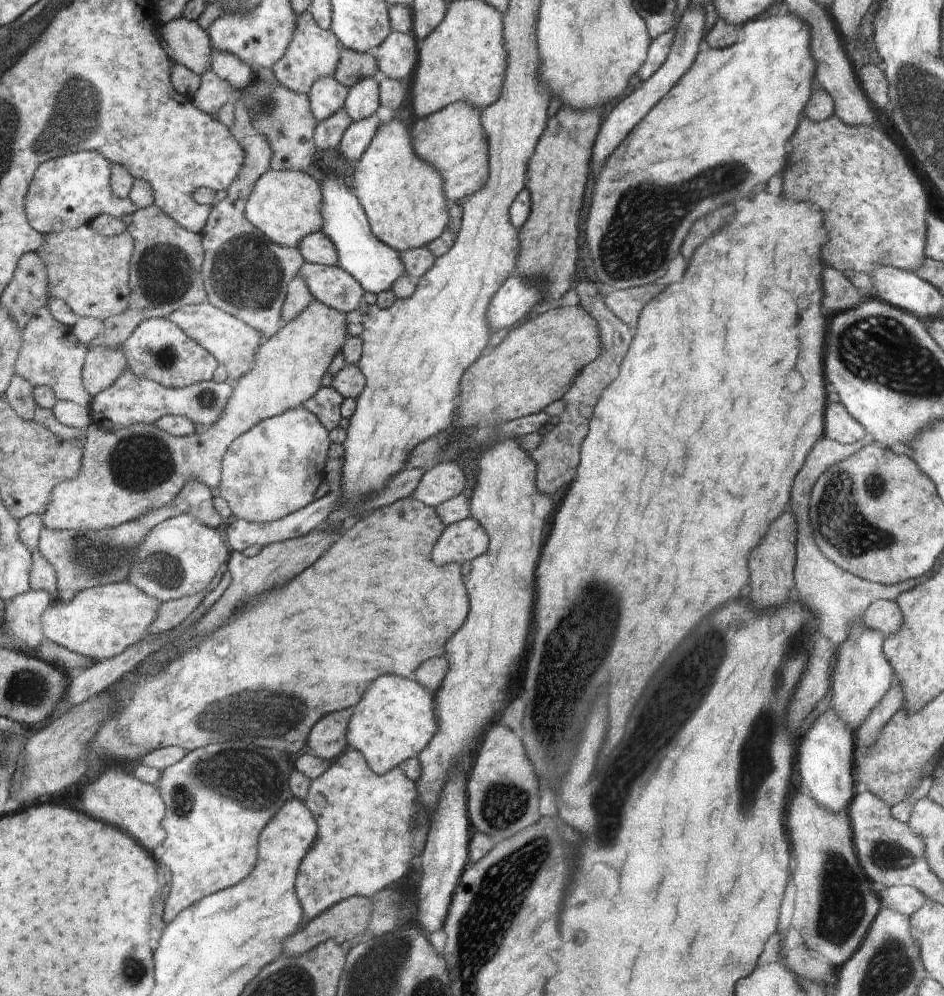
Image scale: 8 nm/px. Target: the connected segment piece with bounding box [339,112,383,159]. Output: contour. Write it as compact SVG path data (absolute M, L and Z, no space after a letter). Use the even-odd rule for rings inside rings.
M376 112L360 120L352 121L352 124L344 131L339 151L346 158L358 159L368 148L376 134L377 128L383 124Z

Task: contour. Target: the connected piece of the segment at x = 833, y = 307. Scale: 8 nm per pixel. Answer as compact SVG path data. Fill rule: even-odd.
M824 266L821 272L823 282L822 314L832 316L837 312L856 306L864 298L856 290L854 284L844 276L842 271ZM830 308L830 314L828 314Z

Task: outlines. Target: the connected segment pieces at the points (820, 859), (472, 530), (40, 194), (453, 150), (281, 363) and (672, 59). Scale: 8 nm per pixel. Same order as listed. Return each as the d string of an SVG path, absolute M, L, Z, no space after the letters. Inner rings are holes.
M800 782L800 786L790 796L786 824L788 824L790 844L792 844L792 858L794 858L792 882L796 888L792 928L799 932L809 949L816 950L818 954L824 956L824 960L839 969L860 948L872 921L882 907L878 893L871 887L871 882L867 879L854 852L849 812L835 813L819 807L809 788L804 782Z
M472 516L446 526L437 540L432 556L438 564L473 561L489 550L489 533Z
M96 151L70 153L42 163L33 174L33 182L25 196L25 215L30 226L46 235L64 232L92 223L98 215L121 219L140 210L129 197L112 194L111 162Z
M452 103L448 107L441 108L434 115L418 119L410 131L414 152L441 173L444 181L445 198L448 203L463 202L475 192L480 191L488 182L489 141L485 129L482 128L479 114L480 110L475 109L468 103Z
M313 299L276 335L261 343L254 356L253 370L233 384L225 414L208 430L175 437L155 424L138 423L118 431L91 424L86 428L81 472L52 488L51 500L41 515L42 524L61 531L112 528L138 518L149 508L169 503L190 479L217 488L221 482L221 464L233 440L261 420L281 415L312 399L320 390L320 380L332 358L340 352L344 338L346 314Z
M690 5L683 12L682 18L679 20L677 29L675 30L675 37L668 53L667 59L662 63L662 66L651 74L641 85L624 100L620 100L615 105L610 114L599 128L597 134L591 160L596 166L602 166L606 159L611 155L611 152L625 139L625 136L631 132L632 128L650 112L651 108L663 97L668 94L668 91L679 82L682 75L691 67L695 56L700 50L703 30L705 22L705 8L694 7Z

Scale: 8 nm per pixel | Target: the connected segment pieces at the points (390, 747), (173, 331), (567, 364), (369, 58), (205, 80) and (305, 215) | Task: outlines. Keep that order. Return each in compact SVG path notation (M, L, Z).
M382 676L382 680L366 692L366 700L351 710L354 714L347 729L350 746L365 755L369 767L378 775L386 775L406 759L417 757L440 728L433 694L412 677Z
M152 317L146 319L121 346L127 356L130 371L136 376L144 377L149 381L157 380L158 384L165 385L171 389L183 389L184 386L191 386L194 383L212 381L214 370L218 368L217 357L206 352L205 348L202 348L179 325L168 318Z
M580 305L557 307L544 313L524 318L495 347L482 355L463 376L461 384L460 426L478 426L484 422L490 426L543 411L548 404L560 400L571 387L581 370L601 355L599 326Z
M341 48L340 66L334 71L334 78L338 82L350 88L358 79L370 75L379 75L373 53L359 53Z
M210 70L201 76L200 86L194 94L194 102L202 112L208 116L214 116L225 106L237 89Z
M270 167L254 183L244 214L273 243L296 248L306 235L321 230L321 204L320 186L311 175L304 174L304 171L274 170Z

